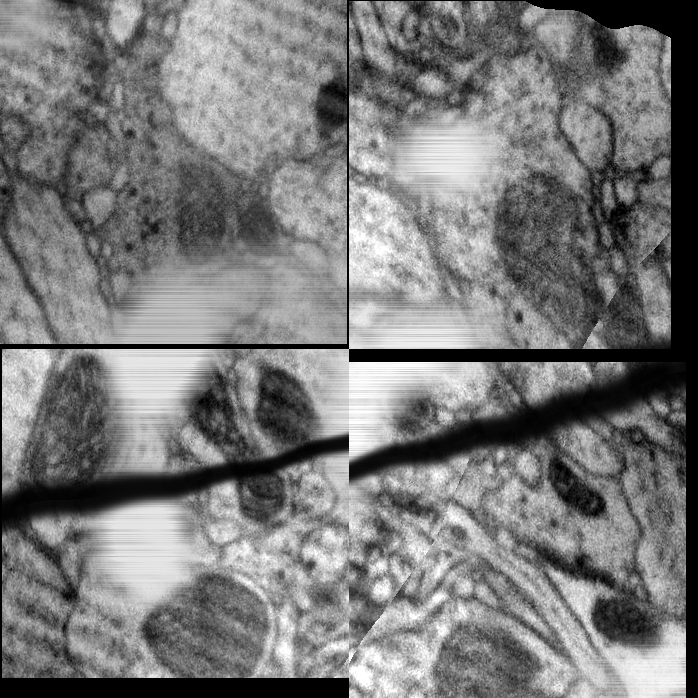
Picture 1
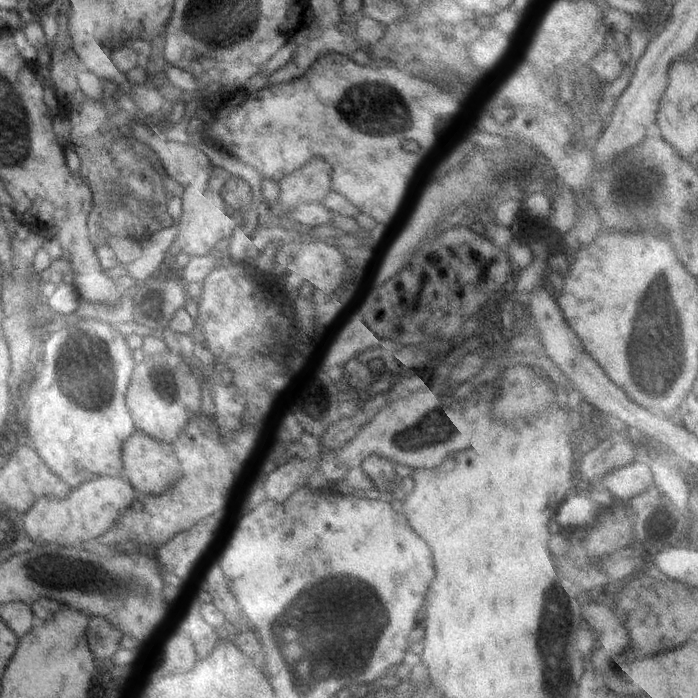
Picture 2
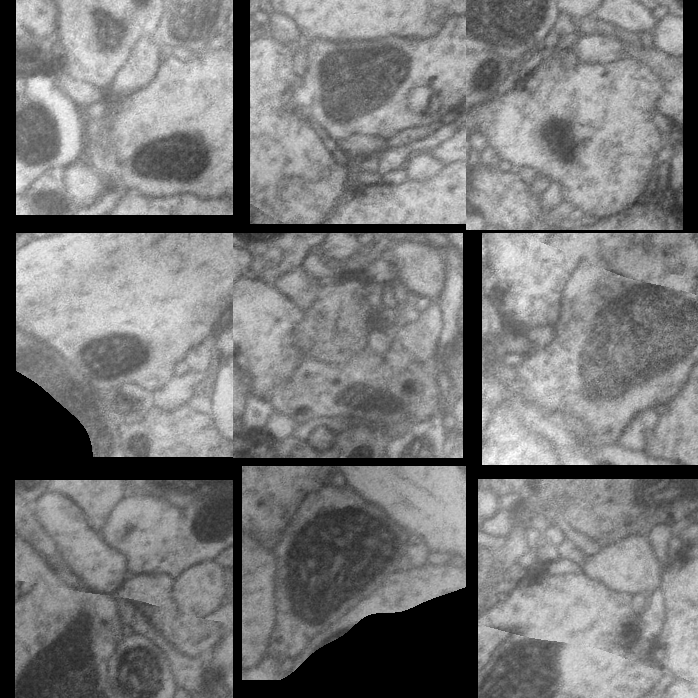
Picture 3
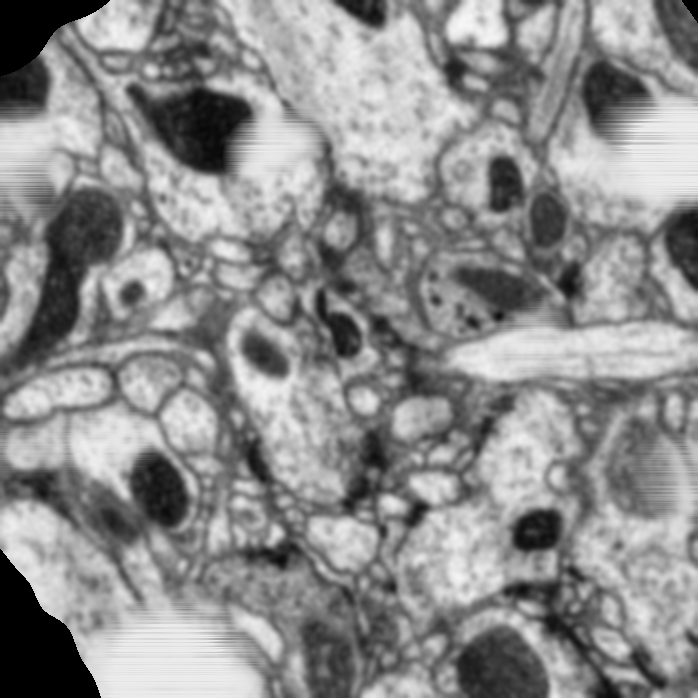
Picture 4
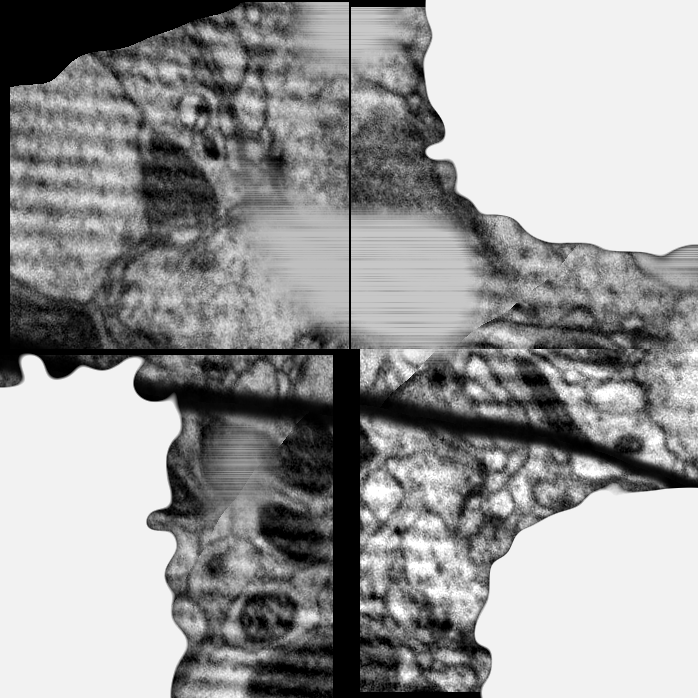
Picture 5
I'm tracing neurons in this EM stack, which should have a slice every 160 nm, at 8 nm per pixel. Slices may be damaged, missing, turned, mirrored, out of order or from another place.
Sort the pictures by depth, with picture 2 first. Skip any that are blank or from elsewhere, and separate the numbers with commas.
2, 4, 3, 5, 1

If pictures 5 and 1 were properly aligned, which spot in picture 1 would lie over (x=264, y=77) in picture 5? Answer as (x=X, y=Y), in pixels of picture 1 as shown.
(x=457, y=66)

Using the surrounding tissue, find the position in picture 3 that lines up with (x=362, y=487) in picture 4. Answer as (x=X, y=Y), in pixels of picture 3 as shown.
(x=625, y=616)

